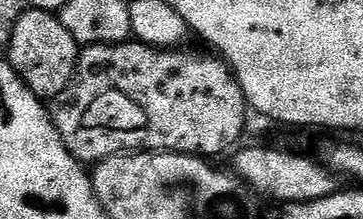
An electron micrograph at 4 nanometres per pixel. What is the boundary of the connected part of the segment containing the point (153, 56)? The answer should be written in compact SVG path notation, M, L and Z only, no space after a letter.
M137 40L121 42L120 44L116 44L115 46L85 47L85 49L83 49L81 53L79 53L78 66L74 70L74 78L71 80L70 86L58 98L53 99L52 105L49 107L50 119L54 121L54 126L60 132L60 136L64 140L64 144L68 148L68 152L72 152L72 156L74 158L77 158L78 161L83 164L97 164L99 162L103 162L104 159L106 158L111 158L112 156L116 156L117 154L124 154L127 152L165 152L167 154L192 154L199 158L205 158L207 160L217 159L216 157L217 154L228 153L227 155L229 155L231 151L233 151L235 147L239 145L239 143L237 144L237 142L241 140L242 133L244 133L246 130L246 114L248 115L248 103L246 97L244 96L244 92L240 88L238 79L234 77L229 65L227 65L227 63L223 61L221 57L213 56L214 58L209 58L209 56L206 54L178 54L178 53L182 53L182 52L175 52L173 49L170 48L159 48L156 46L148 46L146 45L146 43L139 42Z

